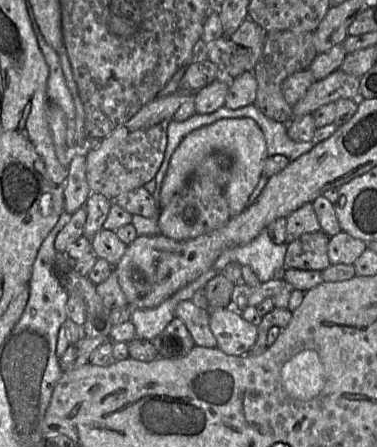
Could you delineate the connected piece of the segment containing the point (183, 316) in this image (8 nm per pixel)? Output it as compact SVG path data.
M191 300L180 302L175 309L175 316L184 322L195 344L214 348L217 341L210 329L209 315L210 311L198 307Z

